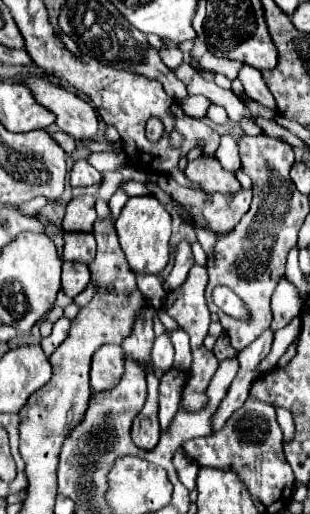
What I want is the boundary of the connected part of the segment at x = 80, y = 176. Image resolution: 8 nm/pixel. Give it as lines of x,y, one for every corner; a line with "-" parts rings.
77,161
71,169
71,187
89,187
89,185
99,185
101,183
101,173
93,169
87,161

